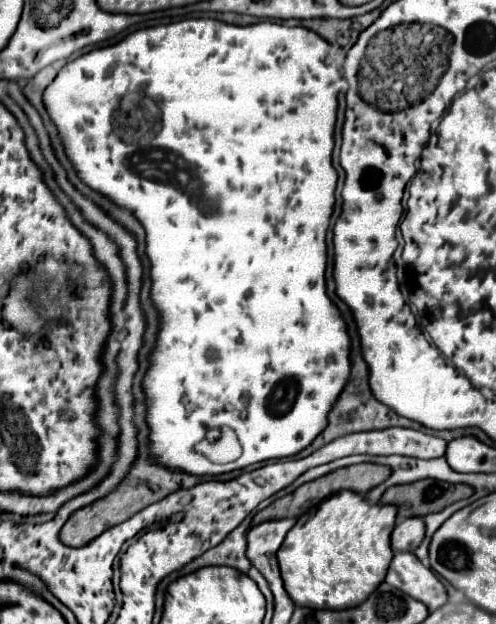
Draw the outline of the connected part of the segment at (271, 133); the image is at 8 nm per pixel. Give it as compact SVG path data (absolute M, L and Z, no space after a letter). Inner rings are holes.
M189 18L167 26L137 30L115 46L97 48L89 54L79 56L57 74L57 78L47 86L43 94L49 116L63 136L67 156L77 168L79 178L93 190L109 196L115 204L135 212L147 232L147 256L151 260L153 280L151 298L161 312L161 330L157 338L157 348L151 354L151 368L145 376L143 388L149 406L147 422L151 428L151 452L155 460L167 468L183 470L197 476L217 476L247 468L257 462L297 454L323 430L323 424L327 424L327 408L331 408L331 400L339 396L343 384L347 384L347 376L351 376L347 326L345 320L339 316L335 304L327 298L323 276L327 264L325 234L333 212L337 186L337 172L331 164L331 152L337 94L341 86L343 76L341 68L331 58L331 46L311 30L289 28L267 20L251 26L233 26L219 20ZM223 426L233 428L243 452L235 462L213 464L211 460L207 460L205 454L197 452L195 446L201 440L215 442L217 438L221 438Z

